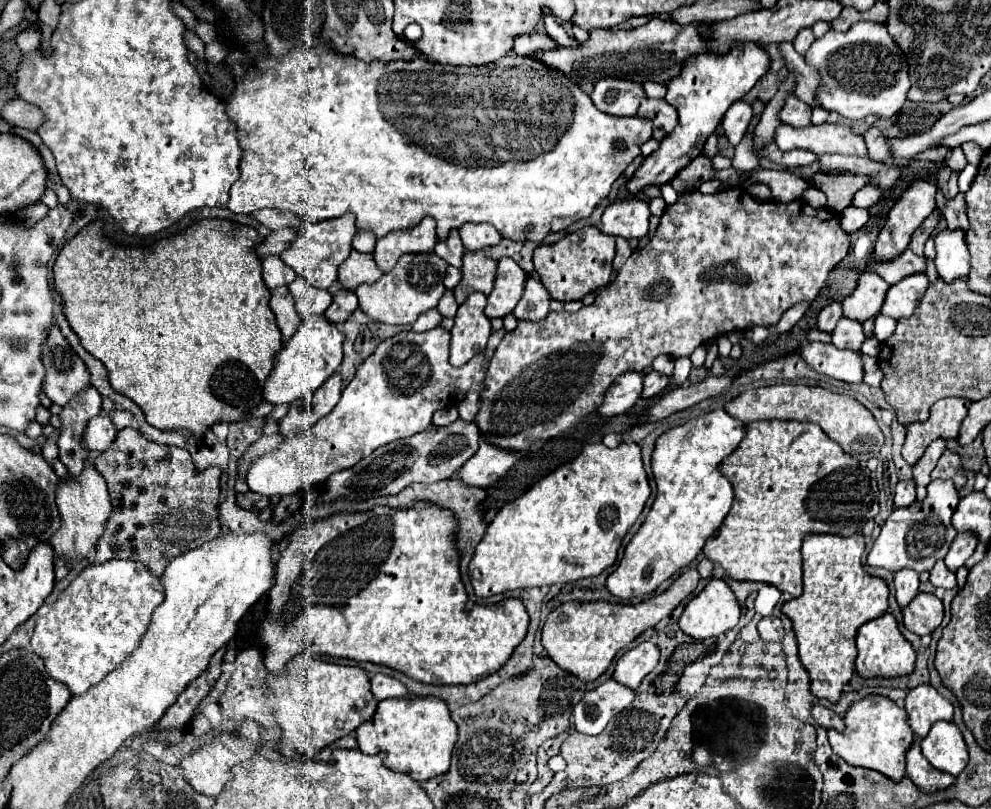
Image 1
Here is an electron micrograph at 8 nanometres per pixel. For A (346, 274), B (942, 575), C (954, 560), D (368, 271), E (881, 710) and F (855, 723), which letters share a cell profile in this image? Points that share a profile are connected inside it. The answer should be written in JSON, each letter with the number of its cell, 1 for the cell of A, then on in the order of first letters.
{"A":1,"B":2,"C":3,"D":1,"E":4,"F":4}

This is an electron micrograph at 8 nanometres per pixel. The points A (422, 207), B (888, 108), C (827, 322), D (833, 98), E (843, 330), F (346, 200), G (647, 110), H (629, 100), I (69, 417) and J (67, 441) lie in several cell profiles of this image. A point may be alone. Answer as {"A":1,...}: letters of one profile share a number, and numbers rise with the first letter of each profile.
{"A":1,"B":2,"C":3,"D":2,"E":4,"F":1,"G":5,"H":6,"I":7,"J":7}

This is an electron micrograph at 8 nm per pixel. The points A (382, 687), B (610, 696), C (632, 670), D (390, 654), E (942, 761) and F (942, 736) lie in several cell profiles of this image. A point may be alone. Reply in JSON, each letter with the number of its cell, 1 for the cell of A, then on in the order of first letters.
{"A":1,"B":2,"C":3,"D":4,"E":5,"F":5}

